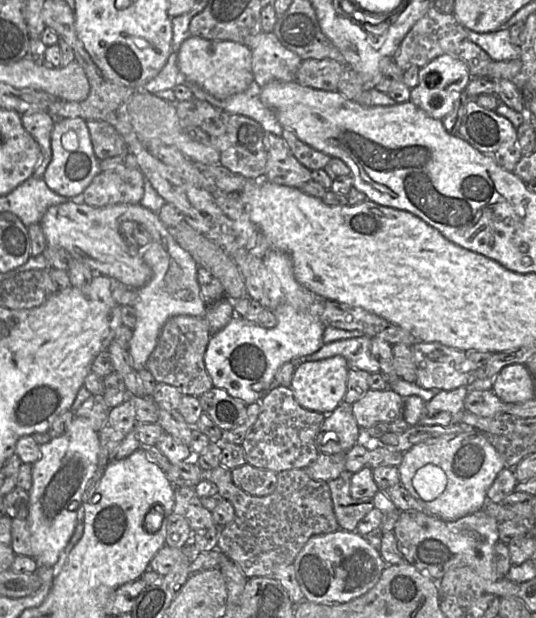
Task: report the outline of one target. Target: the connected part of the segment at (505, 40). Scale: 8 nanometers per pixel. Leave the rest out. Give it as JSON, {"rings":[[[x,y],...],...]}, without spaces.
{"rings":[[[509,27],[489,33],[478,33],[465,28],[465,32],[493,61],[511,61],[519,58],[520,50],[511,41]]]}

